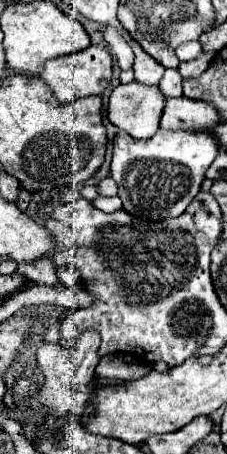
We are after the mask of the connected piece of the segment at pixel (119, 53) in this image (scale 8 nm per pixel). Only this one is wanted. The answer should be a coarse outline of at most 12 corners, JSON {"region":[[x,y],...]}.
{"region":[[110,25],[102,37],[110,45],[118,67],[132,69],[134,53],[124,37]]}

